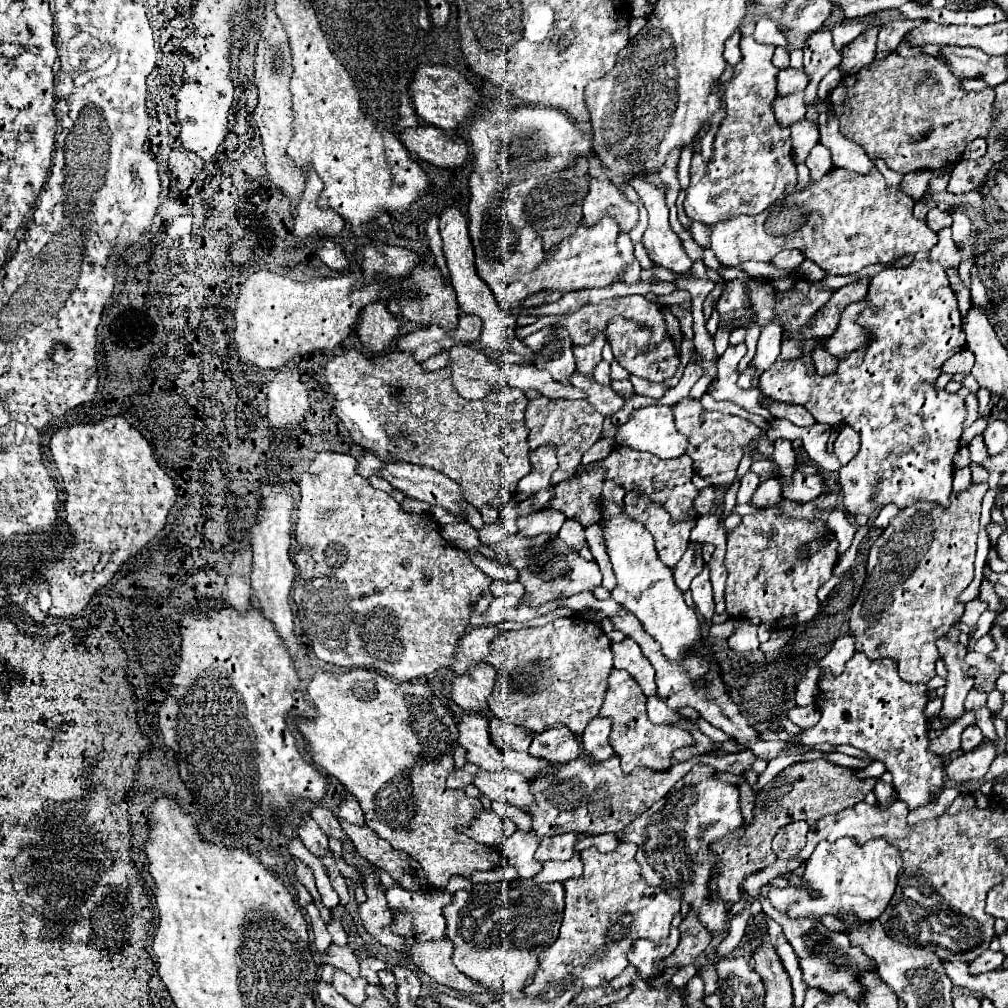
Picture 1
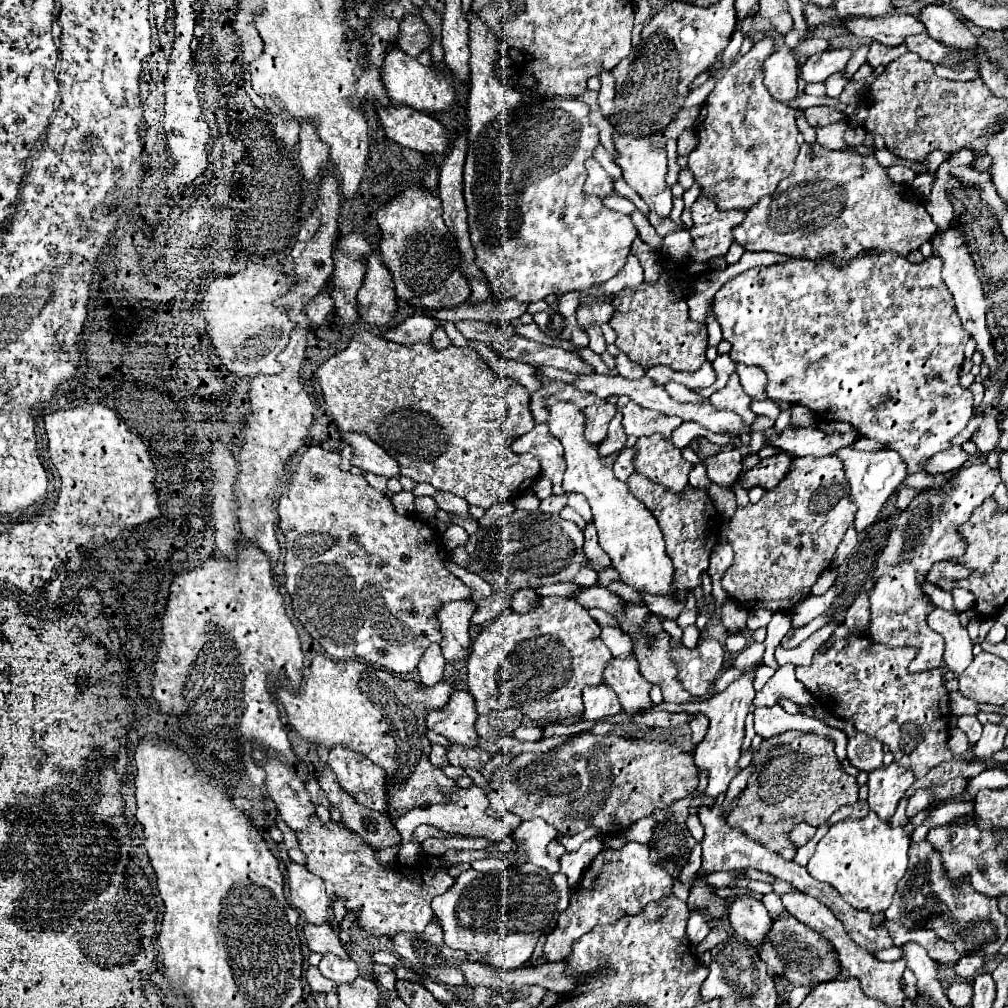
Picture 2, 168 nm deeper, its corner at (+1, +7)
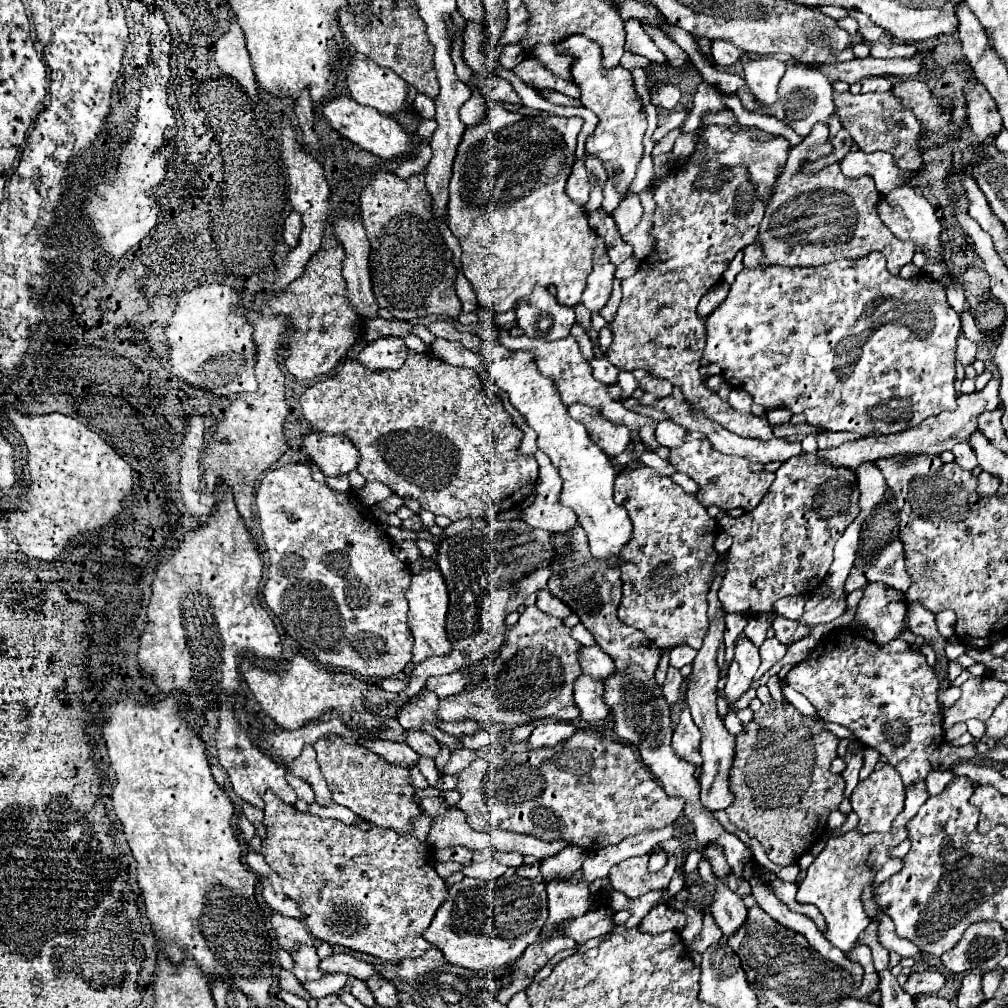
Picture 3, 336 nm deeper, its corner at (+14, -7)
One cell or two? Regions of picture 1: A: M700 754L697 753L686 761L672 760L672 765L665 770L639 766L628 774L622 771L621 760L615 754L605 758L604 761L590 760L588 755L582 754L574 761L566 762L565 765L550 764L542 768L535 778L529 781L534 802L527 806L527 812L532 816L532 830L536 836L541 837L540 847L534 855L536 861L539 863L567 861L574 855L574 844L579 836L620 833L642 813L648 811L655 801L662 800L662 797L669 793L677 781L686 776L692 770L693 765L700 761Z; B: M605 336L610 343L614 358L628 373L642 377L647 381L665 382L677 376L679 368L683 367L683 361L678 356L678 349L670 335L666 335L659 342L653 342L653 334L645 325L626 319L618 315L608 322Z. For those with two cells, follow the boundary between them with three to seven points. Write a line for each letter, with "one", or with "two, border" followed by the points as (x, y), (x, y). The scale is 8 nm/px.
A: two, border (578, 836), (573, 832), (564, 832), (546, 835), (541, 838)
B: one

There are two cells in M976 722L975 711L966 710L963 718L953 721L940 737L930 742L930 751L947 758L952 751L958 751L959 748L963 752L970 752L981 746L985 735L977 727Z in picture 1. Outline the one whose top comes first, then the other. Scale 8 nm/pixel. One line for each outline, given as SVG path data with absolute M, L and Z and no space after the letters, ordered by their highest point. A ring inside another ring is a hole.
M966 710L963 718L953 721L953 724L945 729L940 737L930 742L930 751L947 758L952 751L958 751L960 748L961 734L964 729L971 727L971 725L976 725L976 722L975 711Z
M971 725L971 727L964 729L961 734L959 747L963 752L970 752L970 750L974 750L974 748L981 746L984 739L985 735L983 735L981 729L977 727L977 725Z

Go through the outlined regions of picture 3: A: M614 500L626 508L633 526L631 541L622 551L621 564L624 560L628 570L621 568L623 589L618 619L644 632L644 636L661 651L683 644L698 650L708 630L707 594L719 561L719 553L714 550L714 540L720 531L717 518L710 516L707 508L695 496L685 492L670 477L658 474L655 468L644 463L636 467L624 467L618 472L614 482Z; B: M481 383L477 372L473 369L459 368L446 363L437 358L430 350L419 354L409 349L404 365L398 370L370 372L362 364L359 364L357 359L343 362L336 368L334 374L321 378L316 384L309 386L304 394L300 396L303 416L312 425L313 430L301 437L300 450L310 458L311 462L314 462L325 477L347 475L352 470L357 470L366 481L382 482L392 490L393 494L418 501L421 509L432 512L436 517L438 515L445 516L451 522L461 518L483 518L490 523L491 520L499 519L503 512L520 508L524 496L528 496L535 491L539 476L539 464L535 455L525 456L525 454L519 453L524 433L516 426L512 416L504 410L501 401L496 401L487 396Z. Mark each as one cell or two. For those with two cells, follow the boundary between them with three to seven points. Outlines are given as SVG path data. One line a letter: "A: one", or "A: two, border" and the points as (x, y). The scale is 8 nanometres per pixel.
A: one
B: two, border (313, 430), (345, 435), (357, 450), (357, 469)

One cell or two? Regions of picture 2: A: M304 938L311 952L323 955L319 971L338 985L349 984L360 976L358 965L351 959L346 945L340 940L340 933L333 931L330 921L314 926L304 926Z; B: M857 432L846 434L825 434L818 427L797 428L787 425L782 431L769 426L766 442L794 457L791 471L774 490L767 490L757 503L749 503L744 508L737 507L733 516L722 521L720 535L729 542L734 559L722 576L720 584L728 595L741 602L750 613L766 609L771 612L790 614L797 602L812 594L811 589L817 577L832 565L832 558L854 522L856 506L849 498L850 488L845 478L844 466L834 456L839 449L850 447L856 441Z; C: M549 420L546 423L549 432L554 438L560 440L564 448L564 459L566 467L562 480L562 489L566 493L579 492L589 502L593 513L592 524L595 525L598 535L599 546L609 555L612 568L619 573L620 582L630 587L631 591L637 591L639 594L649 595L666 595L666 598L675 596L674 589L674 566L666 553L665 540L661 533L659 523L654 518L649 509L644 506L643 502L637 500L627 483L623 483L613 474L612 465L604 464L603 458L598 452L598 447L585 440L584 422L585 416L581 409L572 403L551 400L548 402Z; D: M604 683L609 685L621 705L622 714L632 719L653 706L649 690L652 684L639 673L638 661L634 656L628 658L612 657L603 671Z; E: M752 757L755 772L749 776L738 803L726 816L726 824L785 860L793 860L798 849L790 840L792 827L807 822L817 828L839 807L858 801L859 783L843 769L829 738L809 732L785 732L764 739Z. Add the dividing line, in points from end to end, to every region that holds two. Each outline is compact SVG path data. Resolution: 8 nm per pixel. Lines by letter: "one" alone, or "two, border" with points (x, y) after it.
A: two, border (323, 955), (325, 953), (334, 953), (341, 958), (350, 959)
B: two, border (833, 455), (813, 456), (794, 457)
C: one
D: one
E: one

